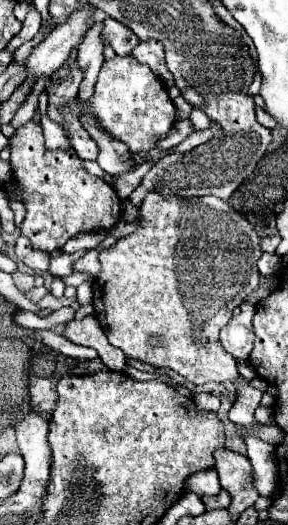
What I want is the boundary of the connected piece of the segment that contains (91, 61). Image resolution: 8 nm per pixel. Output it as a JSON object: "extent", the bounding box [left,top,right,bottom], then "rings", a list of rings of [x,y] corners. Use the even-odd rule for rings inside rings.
{"extent":[77,22,107,100],"rings":[[[95,22],[77,48],[77,60],[85,72],[85,78],[79,86],[81,100],[87,100],[93,94],[93,86],[95,86],[95,80],[97,80],[101,64],[103,64],[105,46],[107,46],[107,42],[103,40],[103,22]]]}

